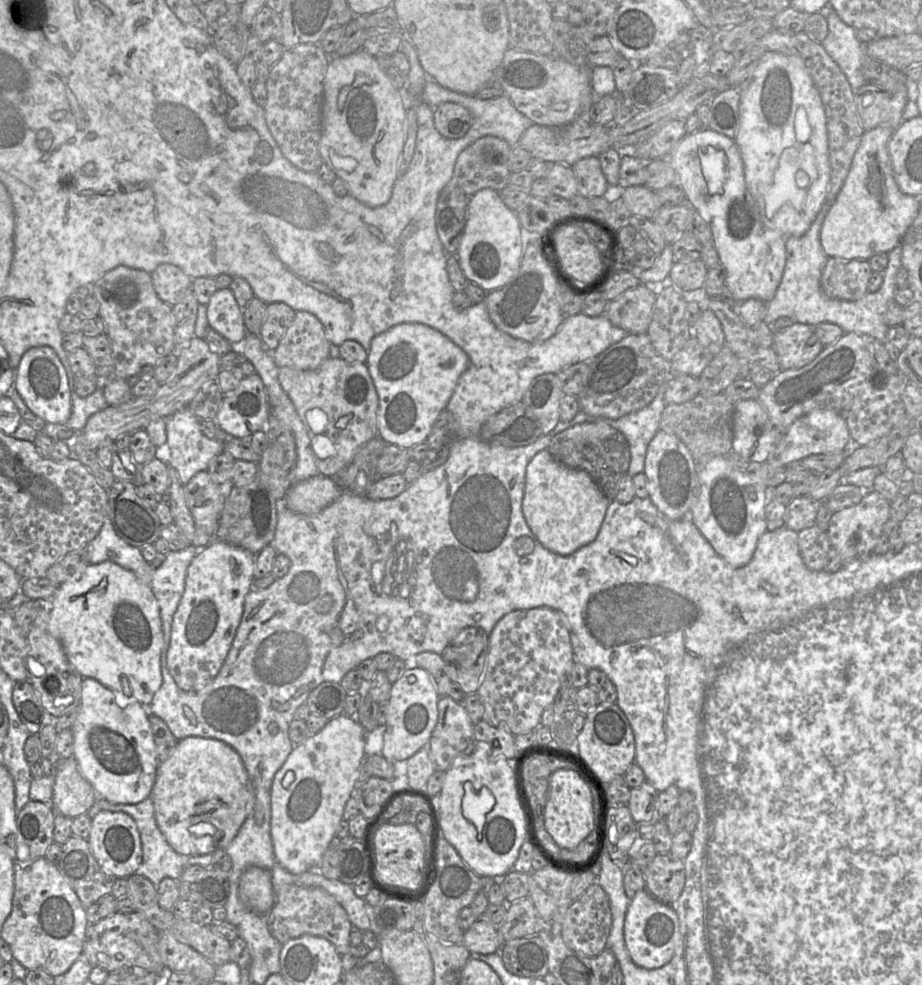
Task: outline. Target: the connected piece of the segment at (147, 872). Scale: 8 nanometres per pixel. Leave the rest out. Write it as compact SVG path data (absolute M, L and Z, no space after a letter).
M147 798L137 804L116 804L116 812L124 812L124 813L130 815L135 820L137 827L138 827L138 831L140 833L140 838L141 838L141 843L142 843L142 862L141 862L139 868L137 869L136 873L149 879L155 886L157 886L163 878L171 878L171 879L178 881L183 870L188 866L188 858L190 856L199 856L199 855L181 855L173 850L173 848L169 845L169 843L167 842L167 840L165 839L164 835L162 834L161 830L159 829L159 827L157 825L156 818L155 818L154 804L153 804L153 801L151 798Z

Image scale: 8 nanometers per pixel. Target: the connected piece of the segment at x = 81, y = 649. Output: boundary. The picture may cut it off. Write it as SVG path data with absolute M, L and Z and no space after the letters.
M105 561L88 564L70 580L57 587L50 599L50 634L61 643L68 662L82 676L92 678L111 691L133 696L150 705L162 685L161 652L164 634L160 608L151 587L130 570Z

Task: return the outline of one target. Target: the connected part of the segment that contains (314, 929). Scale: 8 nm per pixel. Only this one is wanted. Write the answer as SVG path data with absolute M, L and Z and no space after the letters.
M294 884L282 886L276 891L274 905L266 915L266 921L270 934L280 944L309 934L330 941L340 955L351 947L349 937L352 924L345 909L332 895L319 887Z

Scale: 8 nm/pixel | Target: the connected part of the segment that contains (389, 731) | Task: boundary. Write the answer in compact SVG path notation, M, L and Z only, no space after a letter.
M421 667L406 669L392 684L387 702L386 732L381 755L388 761L408 760L422 747L428 745L438 722L438 701L440 695L430 674Z

